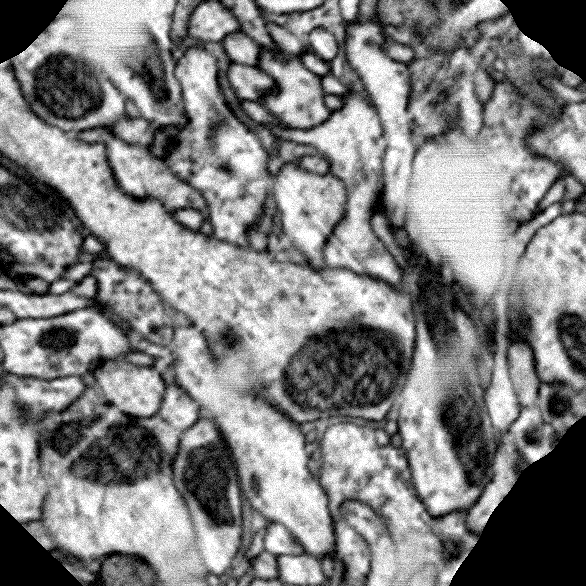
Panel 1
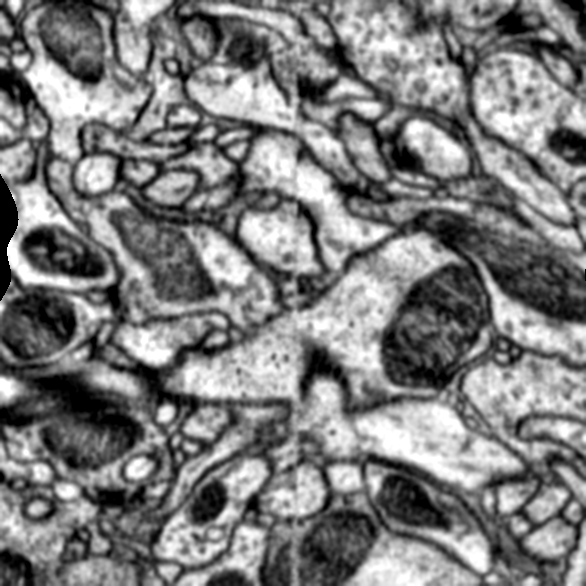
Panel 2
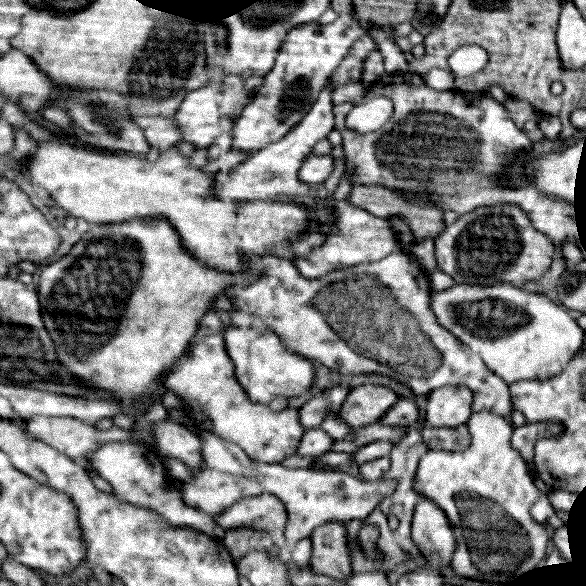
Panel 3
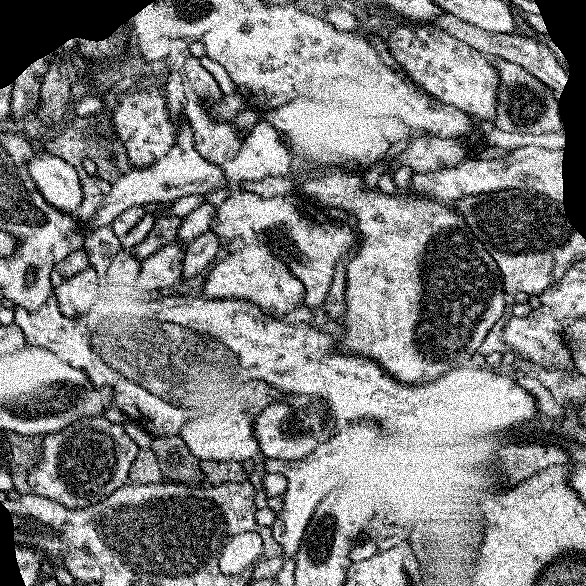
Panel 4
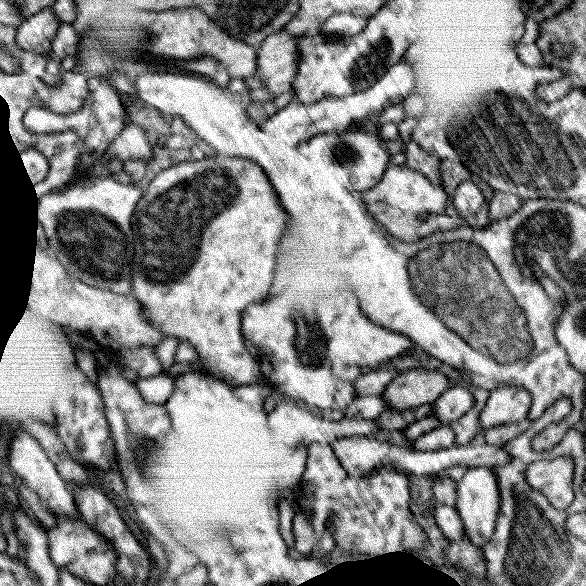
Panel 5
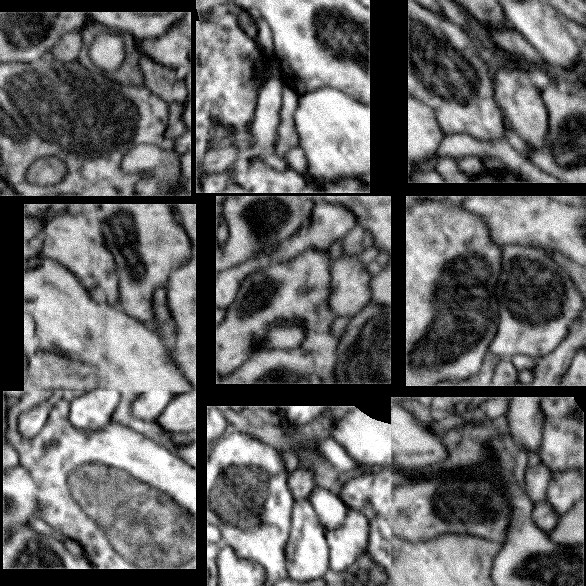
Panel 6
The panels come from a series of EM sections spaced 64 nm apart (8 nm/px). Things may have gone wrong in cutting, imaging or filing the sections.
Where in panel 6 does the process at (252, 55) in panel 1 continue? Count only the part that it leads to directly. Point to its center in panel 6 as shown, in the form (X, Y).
(148, 408)

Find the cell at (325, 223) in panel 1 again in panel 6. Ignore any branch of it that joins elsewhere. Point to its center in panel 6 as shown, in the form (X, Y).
(72, 241)

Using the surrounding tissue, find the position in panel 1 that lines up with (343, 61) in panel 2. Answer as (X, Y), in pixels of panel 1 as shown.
(475, 117)

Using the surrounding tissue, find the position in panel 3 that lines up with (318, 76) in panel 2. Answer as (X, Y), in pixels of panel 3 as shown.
(246, 525)

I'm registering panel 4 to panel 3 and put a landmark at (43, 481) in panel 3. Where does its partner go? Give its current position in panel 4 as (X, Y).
(439, 107)

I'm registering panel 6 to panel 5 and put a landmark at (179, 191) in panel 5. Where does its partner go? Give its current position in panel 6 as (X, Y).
(457, 352)

